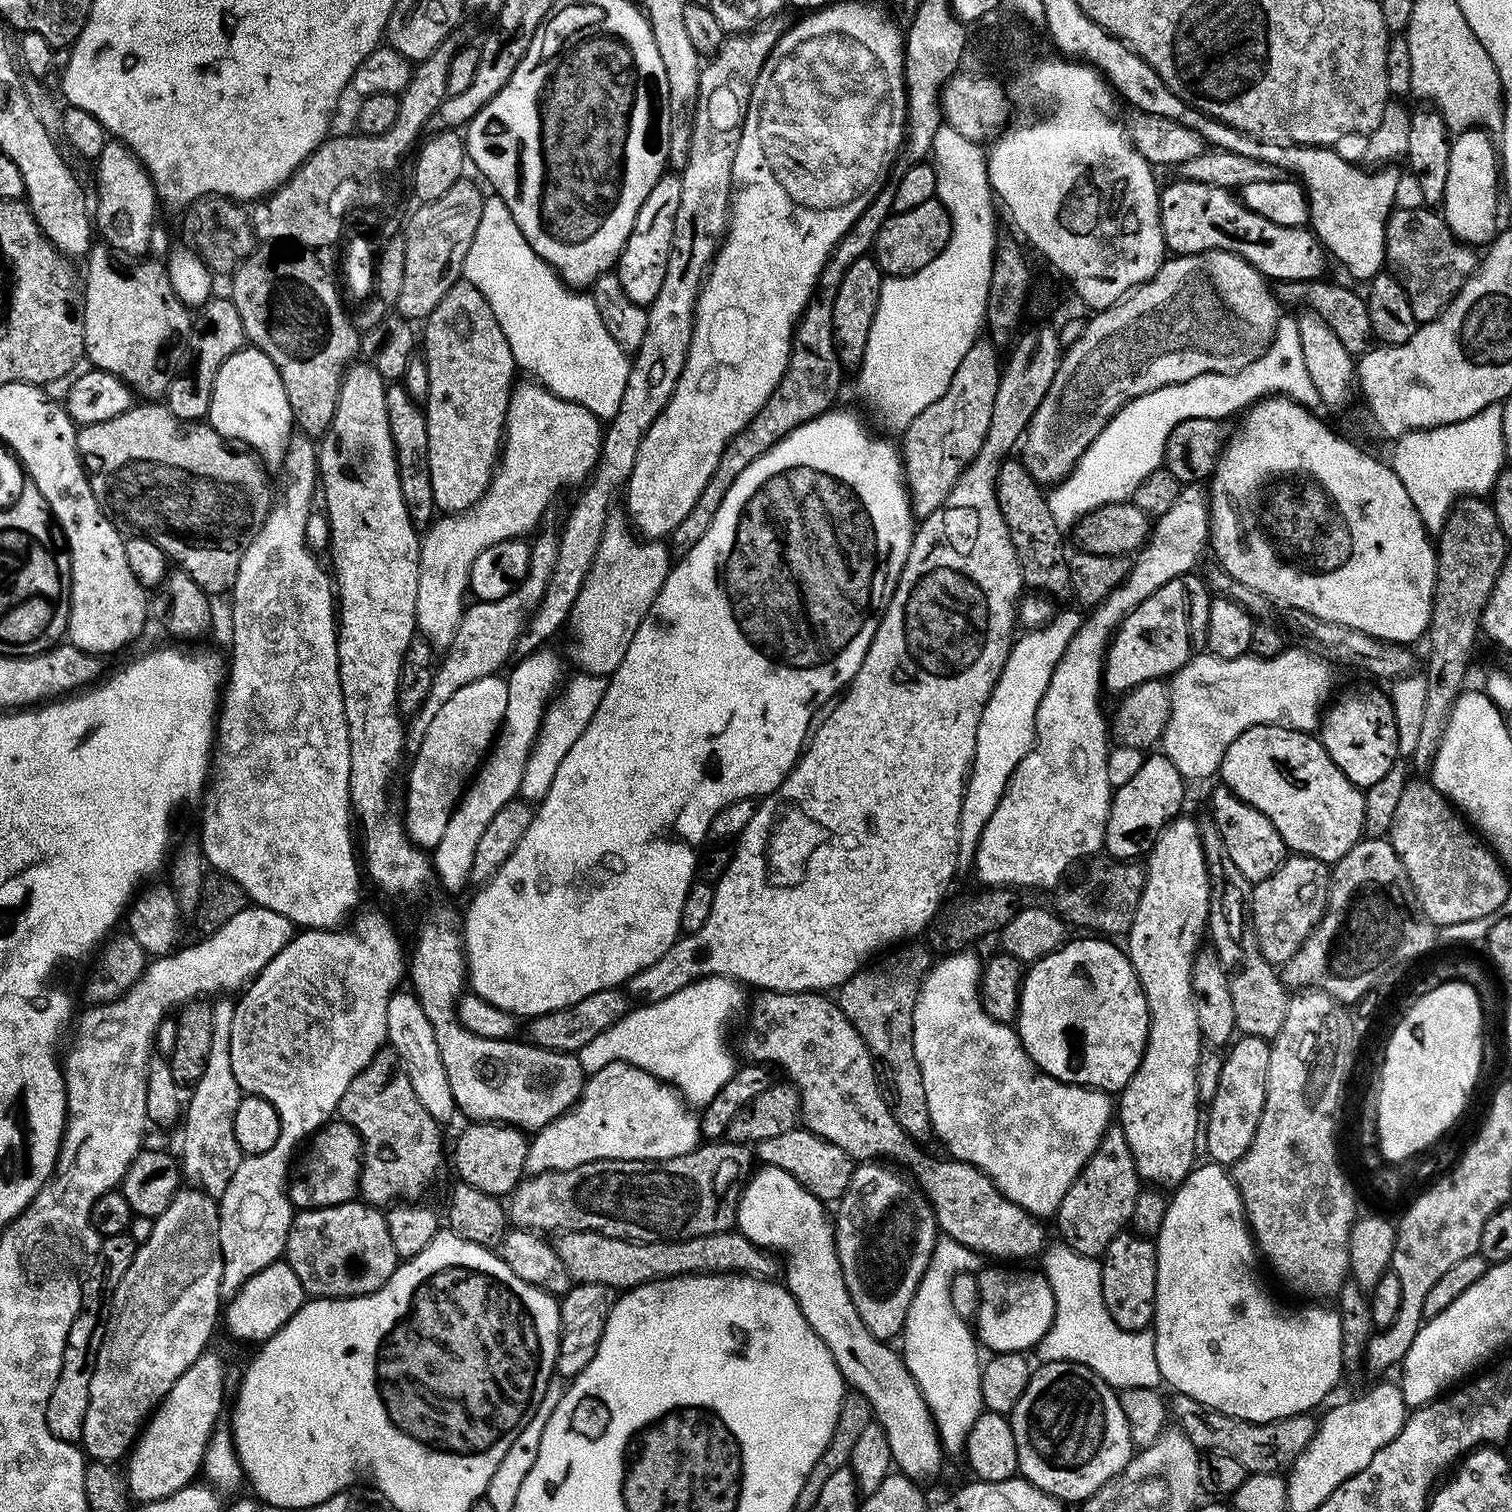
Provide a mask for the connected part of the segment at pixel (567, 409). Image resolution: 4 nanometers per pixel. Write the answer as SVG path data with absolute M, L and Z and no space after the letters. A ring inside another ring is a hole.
M520 382L513 387L504 423L506 435L498 457L498 467L492 473L492 481L484 497L465 512L441 515L425 531L429 532L423 533L420 541L416 627L422 633L423 639L429 640L440 650L447 649L456 636L456 627L466 607L464 591L468 588L468 575L471 572L473 575L474 565L479 561L482 550L503 540L527 537L527 532L535 533L541 527L540 519L543 518L544 511L551 506L552 499L567 484L583 485L592 476L596 464L600 461L604 442L604 428L600 417L586 410L586 406L558 398L539 382L527 383Z

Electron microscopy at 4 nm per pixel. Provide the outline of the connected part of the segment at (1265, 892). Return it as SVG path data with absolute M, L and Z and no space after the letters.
M1292 854L1284 863L1270 874L1270 878L1258 880L1252 884L1252 902L1250 905L1250 927L1256 931L1256 945L1262 954L1274 966L1282 966L1306 942L1306 938L1316 927L1328 908L1328 887L1332 884L1332 873L1329 865L1318 858L1310 858L1299 854Z

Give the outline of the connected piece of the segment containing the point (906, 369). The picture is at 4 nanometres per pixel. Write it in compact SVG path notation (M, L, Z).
M943 126L934 136L930 153L936 170L935 199L946 206L952 220L950 242L922 270L909 276L888 276L880 284L878 314L870 326L870 342L866 342L866 354L859 366L860 388L876 403L880 416L888 428L903 430L926 406L934 406L952 384L954 372L966 358L977 340L988 314L988 291L992 274L992 260L996 257L996 216L992 213L994 193L988 182L988 162L985 149L975 140L966 138L953 128Z

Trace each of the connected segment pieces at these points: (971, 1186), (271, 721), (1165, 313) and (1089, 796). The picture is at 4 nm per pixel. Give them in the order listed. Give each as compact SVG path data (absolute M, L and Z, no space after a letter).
M761 991L760 996L752 1004L752 1013L748 1016L748 1029L744 1032L744 1052L748 1055L749 1061L765 1066L775 1066L781 1068L785 1072L787 1079L796 1087L800 1095L800 1115L802 1117L803 1127L807 1128L816 1136L821 1136L823 1140L829 1140L834 1146L838 1146L852 1157L856 1162L895 1162L897 1165L908 1164L907 1171L914 1177L915 1183L921 1192L928 1197L932 1203L932 1209L936 1211L936 1227L947 1239L958 1242L962 1246L966 1246L970 1250L980 1253L981 1257L997 1256L997 1261L1012 1262L1008 1260L1028 1260L1031 1256L1039 1257L1046 1247L1046 1239L1044 1240L1044 1228L1039 1219L1031 1216L1026 1210L1022 1210L1022 1206L1018 1206L1014 1202L1010 1202L1010 1198L1006 1198L998 1190L998 1186L994 1186L994 1182L980 1168L974 1167L973 1164L967 1164L961 1160L953 1160L951 1158L943 1158L944 1160L935 1160L932 1156L923 1156L920 1153L921 1145L913 1140L911 1136L907 1136L898 1126L898 1122L894 1122L894 1114L890 1114L890 1110L884 1101L884 1095L880 1093L880 1081L876 1078L876 1061L872 1059L870 1050L866 1046L866 1042L862 1038L862 1034L858 1034L858 1030L854 1030L854 1026L850 1022L850 1018L846 1018L846 1014L842 1014L839 1003L835 999L827 1000L827 995L819 992L766 992Z
M298 432L298 433L295 433L295 434L294 434L294 435L293 435L293 438L292 438L292 440L291 440L291 441L290 441L290 442L289 442L289 443L288 443L288 450L287 450L287 454L286 454L286 455L285 455L285 456L284 456L284 463L283 463L283 465L282 465L282 468L283 468L283 471L284 471L284 470L286 470L286 486L285 486L285 488L284 488L284 492L283 492L283 494L282 494L282 500L280 500L280 499L277 499L277 500L276 500L276 501L275 501L275 502L274 502L274 503L273 503L273 505L272 505L272 508L271 508L271 510L270 510L270 511L269 511L269 512L268 512L268 515L267 515L267 516L265 516L265 518L264 518L264 527L263 527L263 528L261 528L261 529L260 529L260 531L259 531L259 532L257 532L257 533L256 533L256 537L254 537L254 538L253 538L253 539L252 539L252 541L251 541L251 542L250 542L250 546L249 546L249 547L248 547L248 549L247 549L247 550L246 550L246 554L242 554L242 566L238 566L238 578L237 578L237 579L236 579L236 581L235 581L235 582L234 582L234 586L233 586L233 587L232 587L232 590L231 590L231 593L230 593L230 603L231 603L231 605L232 605L232 610L233 610L233 620L234 620L234 630L233 630L233 642L232 642L232 644L231 644L231 647L230 647L230 653L232 653L232 664L231 664L231 660L230 660L230 667L229 667L229 668L228 668L228 669L227 669L227 672L226 672L226 687L225 687L225 688L224 688L224 689L223 689L223 692L222 692L222 707L221 707L221 708L220 708L220 709L219 709L219 712L218 712L218 751L217 751L217 752L216 752L216 753L215 753L215 756L214 756L214 779L213 779L213 780L212 780L212 781L211 781L211 784L210 784L210 791L209 791L209 792L208 792L208 793L207 793L207 796L206 796L206 799L205 799L205 800L204 800L204 801L203 801L203 804L204 804L204 803L205 803L205 804L204 804L204 829L202 829L202 830L201 830L201 832L200 832L200 840L198 840L198 844L199 844L199 847L200 847L200 848L201 848L201 849L202 849L202 855L203 855L203 859L204 859L204 860L205 860L205 861L207 861L207 863L208 863L208 864L209 864L209 865L210 865L210 863L212 863L212 864L213 864L213 866L214 866L214 867L216 867L216 868L213 868L213 869L215 869L215 871L216 871L216 872L217 872L217 873L220 873L220 874L223 874L223 875L226 875L226 876L228 876L228 877L230 877L230 878L231 878L231 879L232 879L232 880L233 880L233 881L234 881L234 882L238 882L238 886L242 886L242 890L243 890L243 891L244 891L244 893L246 893L246 894L247 894L247 895L248 895L248 899L249 899L249 901L251 901L251 903L252 903L252 904L253 904L253 905L256 905L256 906L259 906L259 907L261 907L261 908L269 908L269 909L270 909L270 910L274 910L274 911L275 911L275 912L277 912L277 913L278 913L278 914L282 914L282 915L283 915L283 916L284 916L284 917L286 917L286 918L287 918L287 919L288 919L288 921L289 921L289 922L291 922L291 923L292 923L292 924L293 924L293 925L294 925L294 926L299 926L299 927L300 927L300 928L301 928L301 929L304 929L304 930L307 930L307 929L309 929L309 928L327 928L327 929L329 929L329 930L336 930L336 929L339 929L339 928L340 928L340 927L341 927L341 925L343 925L343 924L340 924L340 923L342 923L342 922L343 922L343 920L344 920L344 919L346 919L346 918L347 918L347 916L348 916L348 912L352 912L352 911L353 911L353 912L352 912L352 913L355 913L355 912L356 912L356 911L357 911L357 908L356 908L356 903L358 903L358 902L359 902L359 900L360 900L360 876L361 876L361 880L362 880L362 868L361 868L361 865L360 865L360 864L359 864L359 863L358 863L358 852L357 852L357 849L356 849L356 852L355 852L355 850L354 850L354 849L352 849L352 828L353 828L353 832L354 832L354 820L353 820L353 817L352 817L352 816L351 816L351 815L350 815L350 801L349 801L349 799L348 799L348 791L349 791L349 790L350 790L350 738L349 738L349 737L348 737L348 723L347 723L347 722L346 722L346 710L345 710L345 709L344 709L344 699L343 699L343 698L342 698L342 682L341 682L341 681L340 681L340 659L339 659L339 658L338 658L338 650L337 650L337 649L336 649L336 637L337 637L337 635L338 635L338 612L337 612L337 609L336 609L336 608L335 608L335 607L334 607L334 580L333 580L333 577L332 577L332 576L331 576L331 575L329 575L329 573L328 573L328 576L327 576L327 574L326 574L326 573L324 573L324 568L323 568L323 566L322 566L322 565L320 565L320 564L319 564L319 562L318 562L318 561L316 561L316 558L318 558L318 556L317 556L317 553L316 553L316 552L315 552L315 551L313 551L313 550L311 550L311 549L310 549L310 548L309 548L309 546L308 546L308 544L307 544L307 540L306 540L306 520L307 520L307 518L308 518L308 516L309 516L309 514L310 514L310 512L311 512L311 511L312 511L312 509L313 509L313 506L314 506L314 504L312 504L312 500L313 500L313 498L314 498L314 490L315 490L315 488L316 488L316 491L317 491L317 488L318 488L318 450L317 450L317 447L316 447L316 446L315 446L315 443L314 443L314 442L313 442L313 439L312 439L312 438L311 438L311 437L307 437L307 436L305 436L305 434L304 434L304 433L301 433L301 432Z
M1199 252L1196 256L1177 256L1165 259L1164 263L1154 274L1154 278L1146 284L1140 285L1134 291L1128 293L1123 300L1112 304L1109 308L1101 308L1095 313L1096 316L1087 321L1085 332L1073 339L1071 343L1063 349L1061 364L1058 366L1054 380L1050 384L1050 388L1046 392L1046 396L1042 398L1041 405L1033 413L1029 420L1027 431L1023 435L1022 459L1026 470L1040 483L1042 486L1055 486L1072 473L1077 462L1086 454L1088 447L1096 441L1098 436L1102 434L1105 427L1110 423L1120 410L1131 402L1134 398L1142 398L1146 394L1150 394L1154 390L1162 390L1166 386L1174 386L1175 384L1190 384L1194 378L1198 378L1202 374L1210 374L1211 372L1237 372L1246 366L1250 366L1252 362L1258 358L1262 358L1262 354L1268 351L1272 344L1273 338L1276 336L1276 328L1282 322L1281 305L1278 303L1273 289L1270 287L1269 281L1262 273L1258 271L1252 264L1248 264L1241 256L1236 256L1232 252Z
M1184 486L1181 487L1180 493L1178 494L1178 498L1174 502L1174 506L1170 506L1170 510L1166 510L1166 514L1162 514L1161 516L1155 517L1154 523L1151 525L1151 535L1147 539L1147 543L1141 548L1140 551L1135 553L1134 559L1131 561L1130 567L1128 569L1128 577L1124 580L1124 583L1120 585L1120 587L1115 588L1115 590L1110 593L1107 598L1102 601L1102 603L1095 605L1091 609L1092 612L1089 614L1088 617L1084 620L1084 625L1081 626L1080 629L1077 630L1076 633L1071 633L1068 645L1066 646L1066 650L1062 654L1062 658L1058 661L1056 665L1054 665L1054 674L1050 674L1050 686L1046 686L1046 694L1042 694L1042 702L1038 702L1038 714L1036 715L1036 739L1032 742L1032 748L1025 754L1022 758L1022 762L1018 762L1018 766L1012 771L1012 777L1008 780L1008 785L1006 786L1006 790L1002 794L1002 798L998 802L998 806L994 806L994 814L990 814L990 822L986 822L986 826L982 830L982 834L980 835L980 841L978 842L978 846L976 847L976 854L974 857L974 865L976 864L976 876L978 879L981 880L981 885L984 886L1011 886L1013 889L1016 890L1025 890L1024 888L1052 888L1055 889L1057 885L1056 883L1059 882L1060 879L1064 876L1064 871L1067 870L1068 867L1071 866L1072 863L1075 862L1079 856L1088 856L1091 852L1101 851L1104 848L1104 835L1106 834L1106 826L1108 825L1108 811L1110 810L1110 806L1112 805L1112 794L1114 789L1110 786L1110 778L1106 778L1106 762L1108 761L1108 754L1110 751L1110 724L1109 721L1106 719L1106 712L1104 716L1104 708L1100 705L1100 692L1102 693L1102 685L1104 683L1104 665L1106 663L1106 657L1108 654L1108 646L1113 636L1116 635L1117 628L1120 627L1121 622L1125 620L1134 611L1135 608L1139 606L1142 602L1146 602L1146 598L1150 598L1150 594L1154 594L1154 590L1158 590L1162 586L1166 586L1166 582L1170 582L1174 578L1178 578L1179 576L1187 576L1189 573L1193 571L1192 568L1195 566L1196 563L1199 562L1200 559L1204 556L1204 551L1207 553L1210 548L1210 521L1208 519L1208 502L1205 496L1205 493L1200 493L1201 489L1196 486Z

